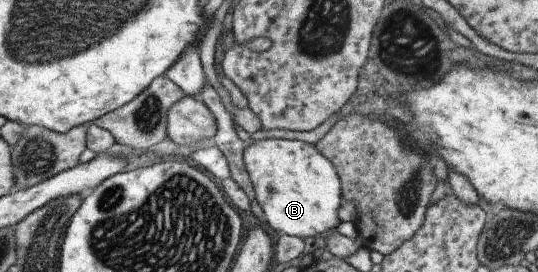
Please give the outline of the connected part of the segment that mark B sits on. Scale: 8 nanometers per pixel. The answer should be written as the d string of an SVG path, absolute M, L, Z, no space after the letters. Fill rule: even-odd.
M287 139L253 141L244 147L242 159L255 199L273 231L302 239L327 234L341 223L337 217L343 204L340 180L313 144Z

